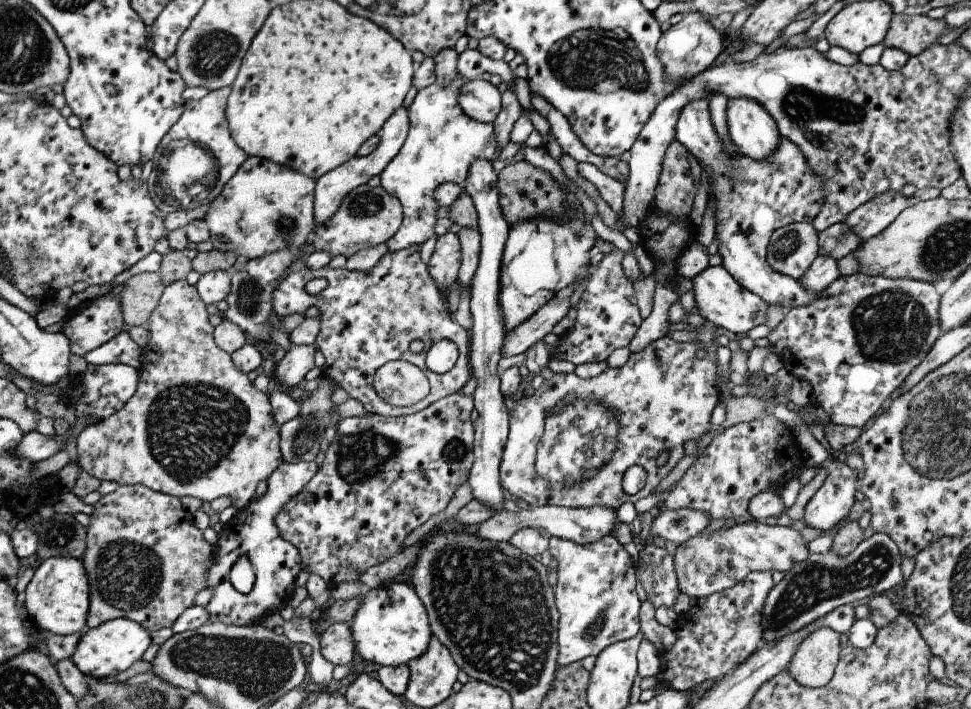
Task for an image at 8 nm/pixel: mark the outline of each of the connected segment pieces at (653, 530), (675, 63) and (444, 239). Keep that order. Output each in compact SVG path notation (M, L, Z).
M684 508L680 510L668 509L660 512L652 521L650 527L650 536L664 538L666 541L672 541L676 546L684 544L686 540L694 538L710 525L708 514L700 510Z
M688 12L684 14L682 20L674 26L670 26L662 34L656 52L662 62L664 72L672 80L688 80L694 76L710 69L714 61L722 52L722 36L720 32L712 26L711 17L704 16L700 12Z
M448 232L444 236L440 236L436 240L436 249L430 262L428 262L428 272L432 276L432 280L436 282L436 286L443 294L446 288L450 288L456 283L459 274L462 258L462 246L458 240L458 234Z

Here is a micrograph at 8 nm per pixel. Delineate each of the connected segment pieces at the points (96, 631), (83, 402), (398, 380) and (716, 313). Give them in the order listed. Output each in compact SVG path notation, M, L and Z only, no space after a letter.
M116 618L96 628L86 629L71 660L80 673L89 680L111 680L119 673L126 672L134 662L142 660L150 645L152 645L150 631L144 626L128 618Z
M88 363L88 370L84 372L84 392L76 400L75 415L80 418L94 418L94 423L115 414L134 397L140 378L139 371L132 366L121 363L94 366Z
M390 361L375 372L375 392L391 406L420 404L431 393L429 378L412 362Z
M709 266L702 274L692 279L694 299L700 308L700 314L709 323L712 322L734 334L747 334L759 325L766 324L768 304L756 294L740 286L724 266Z

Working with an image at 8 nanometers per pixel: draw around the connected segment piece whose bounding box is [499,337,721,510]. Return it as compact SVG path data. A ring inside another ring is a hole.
M663 337L658 338L656 342L652 342L652 344L648 344L644 350L640 350L640 352L634 352L631 354L630 359L622 368L606 368L602 374L596 376L596 378L590 378L590 380L582 380L580 376L576 376L575 373L572 374L554 374L550 379L544 380L542 382L542 386L536 390L535 394L532 394L530 398L524 397L516 402L515 407L510 410L509 413L509 436L503 451L502 461L500 462L499 467L499 482L500 486L505 490L509 491L512 494L513 498L518 501L520 504L529 506L530 508L536 506L545 506L545 505L553 505L553 506L560 506L560 507L569 507L569 508L585 508L588 506L608 506L608 508L618 509L622 504L631 502L636 503L638 500L642 498L646 498L650 495L659 483L670 474L670 472L674 469L676 464L678 464L679 460L685 456L684 454L684 444L688 440L700 440L708 430L710 430L711 422L710 418L712 417L713 411L715 410L716 406L719 405L721 401L719 387L717 386L718 380L716 380L716 374L718 374L718 368L716 365L716 361L718 360L717 349L719 344L714 340L703 339L703 341L694 341L690 343L684 342L676 342L672 338ZM704 348L707 352L707 357L704 359L698 360L696 358L697 352L700 349ZM574 400L594 400L594 402L598 402L600 406L606 406L612 414L616 414L616 420L618 420L618 424L620 424L620 430L618 430L618 434L616 434L616 450L612 452L612 456L610 456L610 460L604 464L604 468L600 468L592 478L588 478L588 480L584 480L582 484L574 484L574 486L568 486L568 484L554 484L554 482L550 482L550 478L546 476L546 454L554 454L554 456L560 456L560 454L564 454L566 452L566 440L562 442L562 434L556 430L556 426L560 424L558 420L558 414L552 414L552 412L556 412L556 408L560 406L560 404L564 404L564 406L574 406L576 402ZM662 452L668 452L668 460L666 460L666 464L664 466L656 466L656 458L662 454ZM632 466L642 466L644 470L646 470L647 480L646 486L640 490L637 494L628 495L624 493L622 487L622 480L626 470L631 468Z

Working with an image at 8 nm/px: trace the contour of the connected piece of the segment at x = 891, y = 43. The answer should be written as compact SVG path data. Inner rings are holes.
M894 13L883 45L902 50L910 57L918 56L950 30L943 19L931 20L926 15Z

